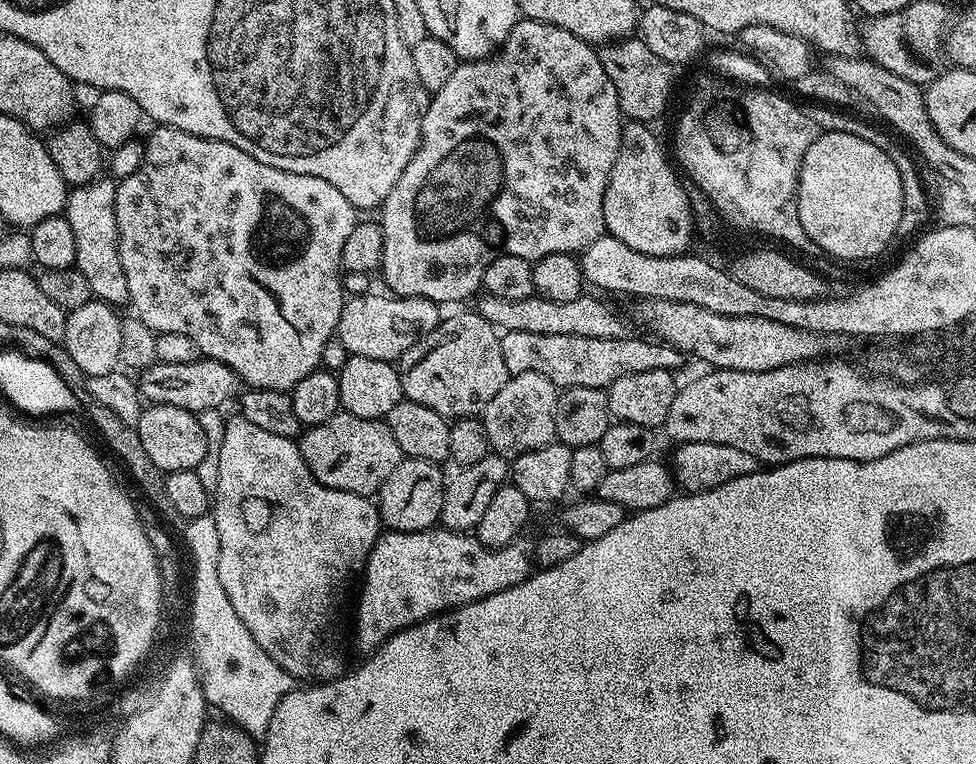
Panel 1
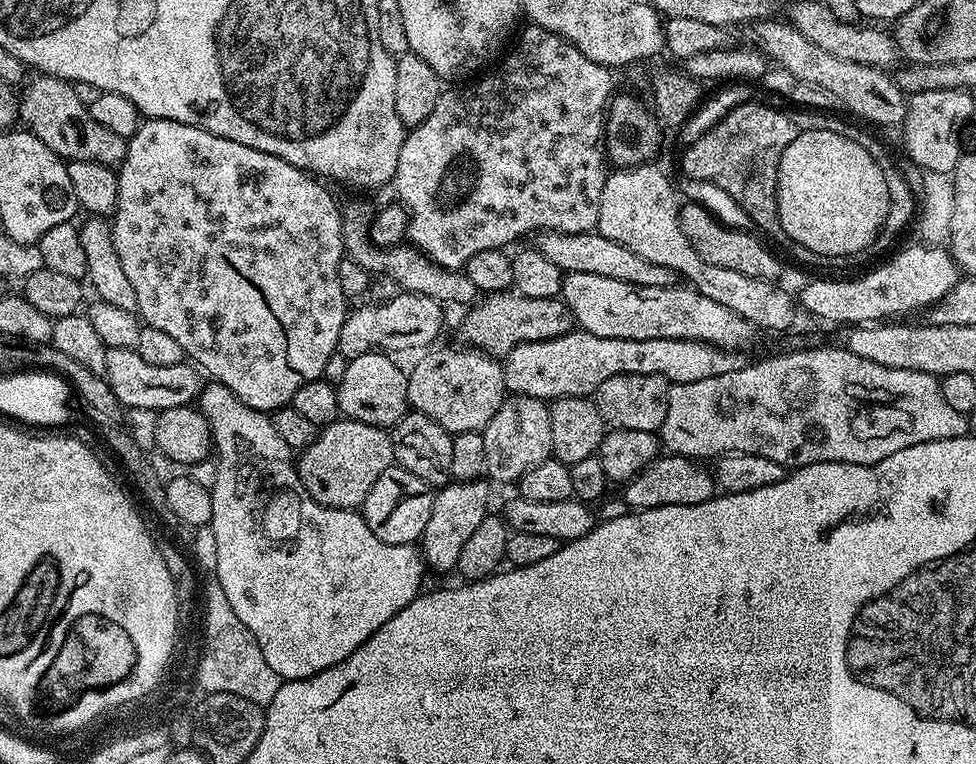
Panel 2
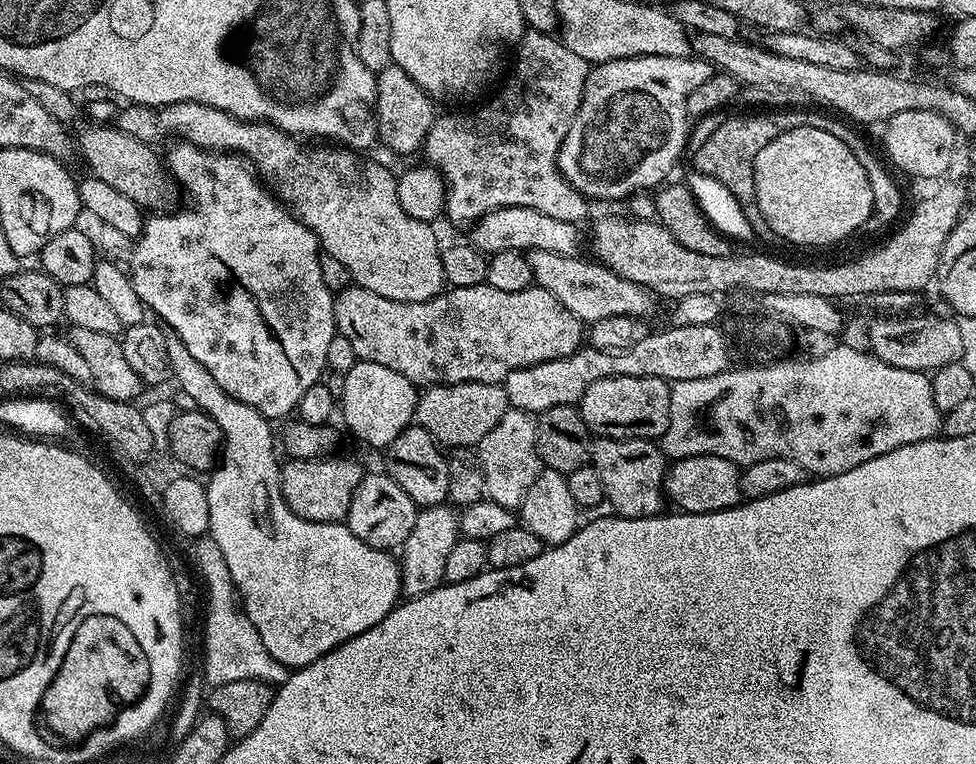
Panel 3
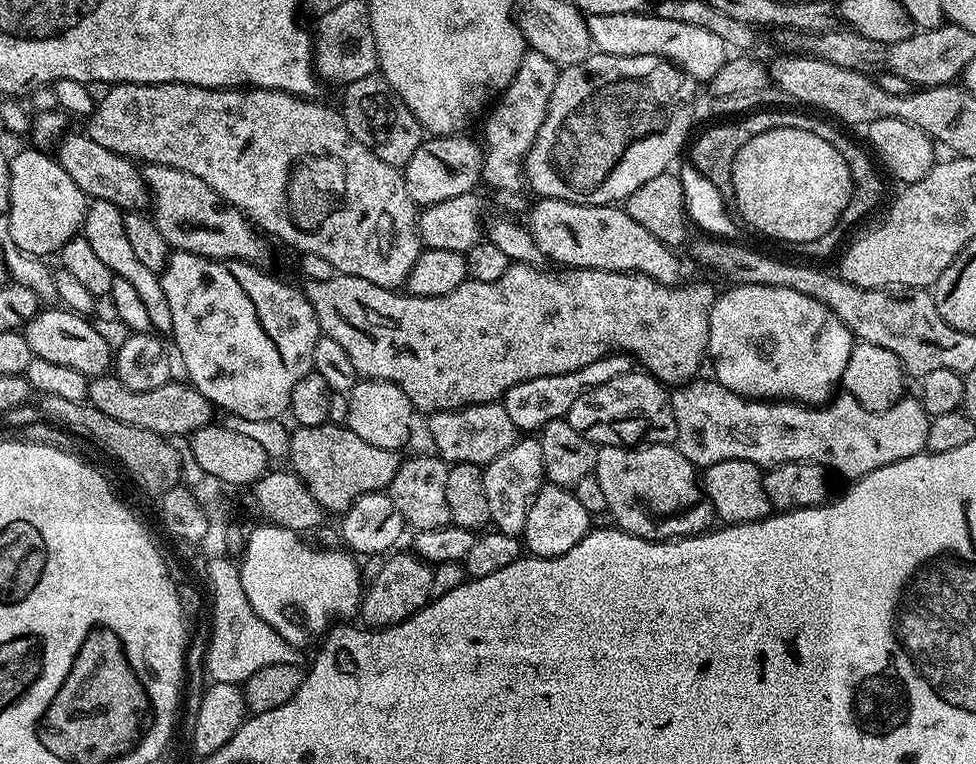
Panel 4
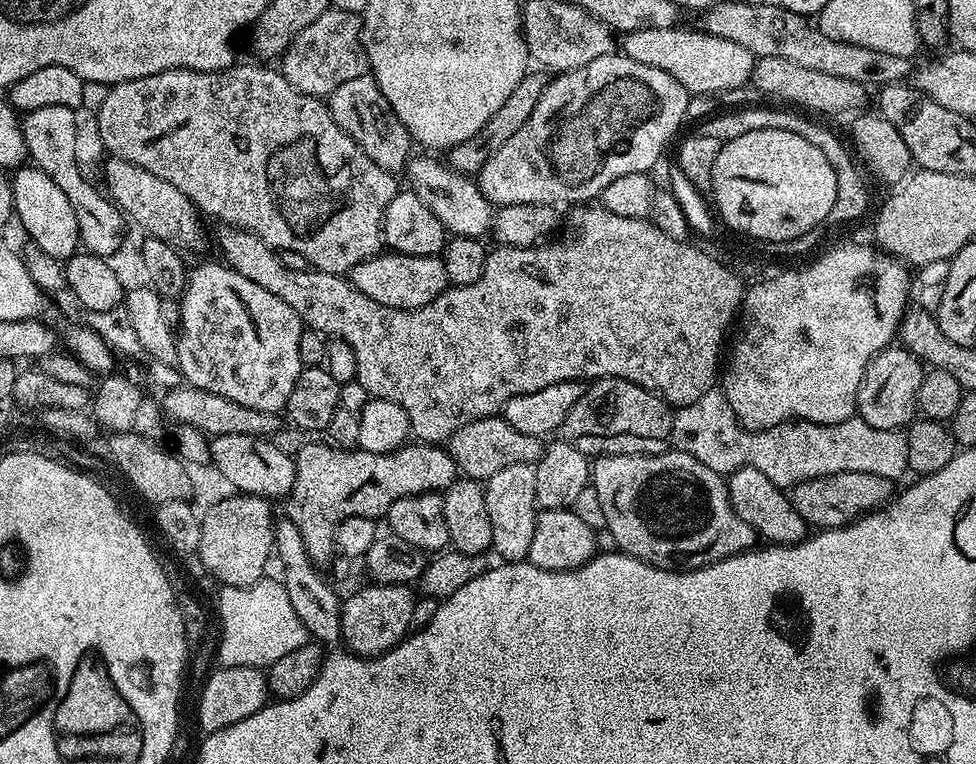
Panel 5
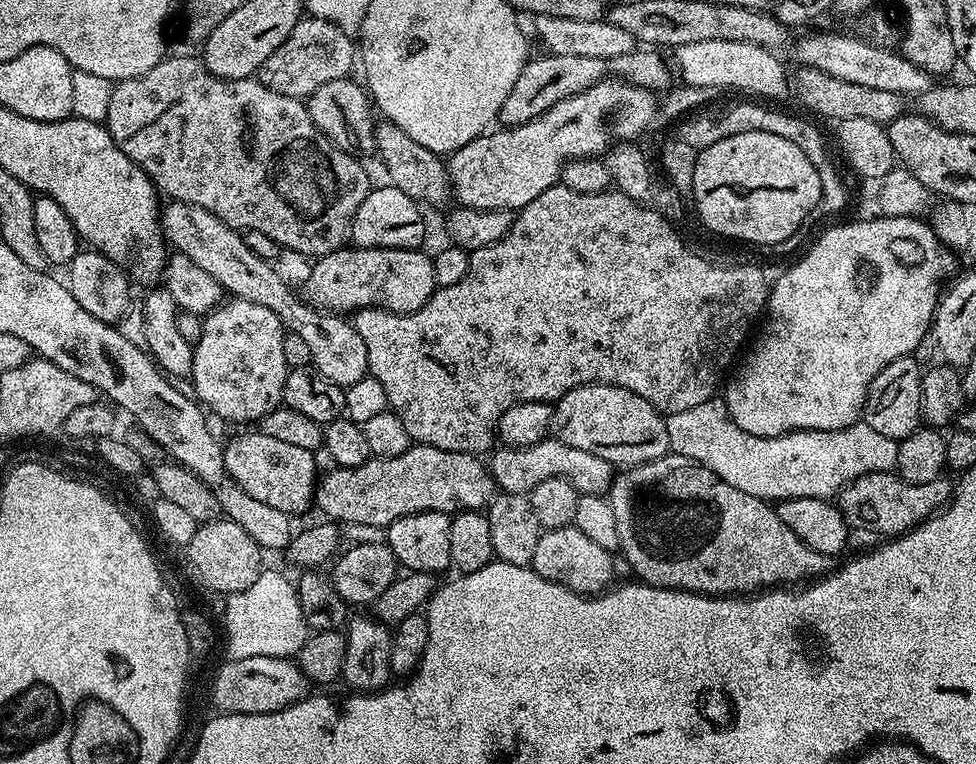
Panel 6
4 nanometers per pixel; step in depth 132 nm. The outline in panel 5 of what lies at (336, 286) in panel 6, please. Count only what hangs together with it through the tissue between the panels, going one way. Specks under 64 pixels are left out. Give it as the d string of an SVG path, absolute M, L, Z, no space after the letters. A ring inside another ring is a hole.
M391 250L358 262L352 267L350 279L353 288L362 290L366 298L374 298L374 302L391 308L421 308L434 302L449 287L446 266L440 256L411 256Z

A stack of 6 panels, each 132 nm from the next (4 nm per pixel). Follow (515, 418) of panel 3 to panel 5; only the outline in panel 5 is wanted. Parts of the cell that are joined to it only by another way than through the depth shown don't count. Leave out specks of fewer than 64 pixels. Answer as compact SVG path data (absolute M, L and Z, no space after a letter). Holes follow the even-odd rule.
M530 464L506 466L506 470L498 470L484 484L486 494L486 511L490 514L490 530L492 531L493 553L500 555L504 562L520 562L530 550L530 542L534 538L534 522L538 505L536 503L536 487L534 478L536 470Z

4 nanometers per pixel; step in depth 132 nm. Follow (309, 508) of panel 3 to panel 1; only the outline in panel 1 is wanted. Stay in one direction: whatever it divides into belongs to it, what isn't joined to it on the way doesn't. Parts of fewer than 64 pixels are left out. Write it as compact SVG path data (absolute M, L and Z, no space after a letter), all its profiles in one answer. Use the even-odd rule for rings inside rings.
M343 410L326 422L305 427L298 443L310 474L322 486L359 496L379 493L382 482L390 478L390 470L402 459L398 442L384 420L363 420Z

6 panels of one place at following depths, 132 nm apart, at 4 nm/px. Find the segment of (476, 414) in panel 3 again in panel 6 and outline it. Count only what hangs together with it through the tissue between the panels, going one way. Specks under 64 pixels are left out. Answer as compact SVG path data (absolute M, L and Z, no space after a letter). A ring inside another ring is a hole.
M559 438L539 440L521 448L498 448L487 457L486 463L500 492L513 492L519 496L530 494L534 486L538 486L538 482L546 482L546 478L555 476L566 478L575 486L577 492L585 496L604 494L612 487L614 465L609 460L598 458L598 454L589 454L587 450L578 450Z

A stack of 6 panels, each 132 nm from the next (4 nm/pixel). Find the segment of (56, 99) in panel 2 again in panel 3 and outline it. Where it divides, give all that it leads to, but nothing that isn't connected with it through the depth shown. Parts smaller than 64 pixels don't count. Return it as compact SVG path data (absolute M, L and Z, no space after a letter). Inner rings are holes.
M93 123L78 136L78 156L84 159L87 171L102 182L114 186L126 198L140 205L144 210L172 210L177 207L178 185L170 175L165 161L156 154L153 145L147 140L139 140L126 134L120 128L107 123Z

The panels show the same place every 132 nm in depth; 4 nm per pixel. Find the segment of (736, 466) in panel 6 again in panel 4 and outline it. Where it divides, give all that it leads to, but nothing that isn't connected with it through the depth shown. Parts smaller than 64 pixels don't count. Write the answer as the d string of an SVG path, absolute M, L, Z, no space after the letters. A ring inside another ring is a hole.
M715 378L704 379L681 384L671 393L676 419L674 447L700 470L727 460L759 464L764 470L801 460L823 464L835 475L837 472L854 481L870 470L878 470L878 466L890 466L890 462L925 451L930 417L916 398L903 398L885 412L871 412L849 394L833 395L826 406L748 400L726 390Z

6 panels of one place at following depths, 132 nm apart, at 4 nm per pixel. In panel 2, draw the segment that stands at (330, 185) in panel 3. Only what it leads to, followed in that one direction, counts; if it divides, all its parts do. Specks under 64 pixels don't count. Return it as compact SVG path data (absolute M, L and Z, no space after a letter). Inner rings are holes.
M344 204L342 208L344 221L344 250L347 259L358 262L369 274L385 272L390 279L406 292L413 292L426 298L434 298L441 302L453 300L456 304L468 306L477 299L478 293L474 282L464 275L463 271L443 268L421 254L411 246L393 246L377 248L370 235L370 211L364 204Z

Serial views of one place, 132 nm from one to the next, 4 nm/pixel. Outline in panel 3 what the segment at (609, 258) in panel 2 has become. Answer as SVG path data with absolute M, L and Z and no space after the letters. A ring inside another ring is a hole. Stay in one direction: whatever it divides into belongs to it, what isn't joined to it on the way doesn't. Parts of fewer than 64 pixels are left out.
M506 206L493 212L487 212L471 225L470 242L485 254L502 250L518 250L529 253L532 250L550 250L550 254L575 256L580 249L580 224L562 222L562 218L550 218L542 210L530 210L530 206Z

